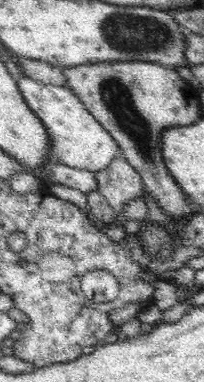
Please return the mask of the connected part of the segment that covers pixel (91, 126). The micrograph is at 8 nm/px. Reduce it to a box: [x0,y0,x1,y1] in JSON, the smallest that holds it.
[16,75,121,172]

